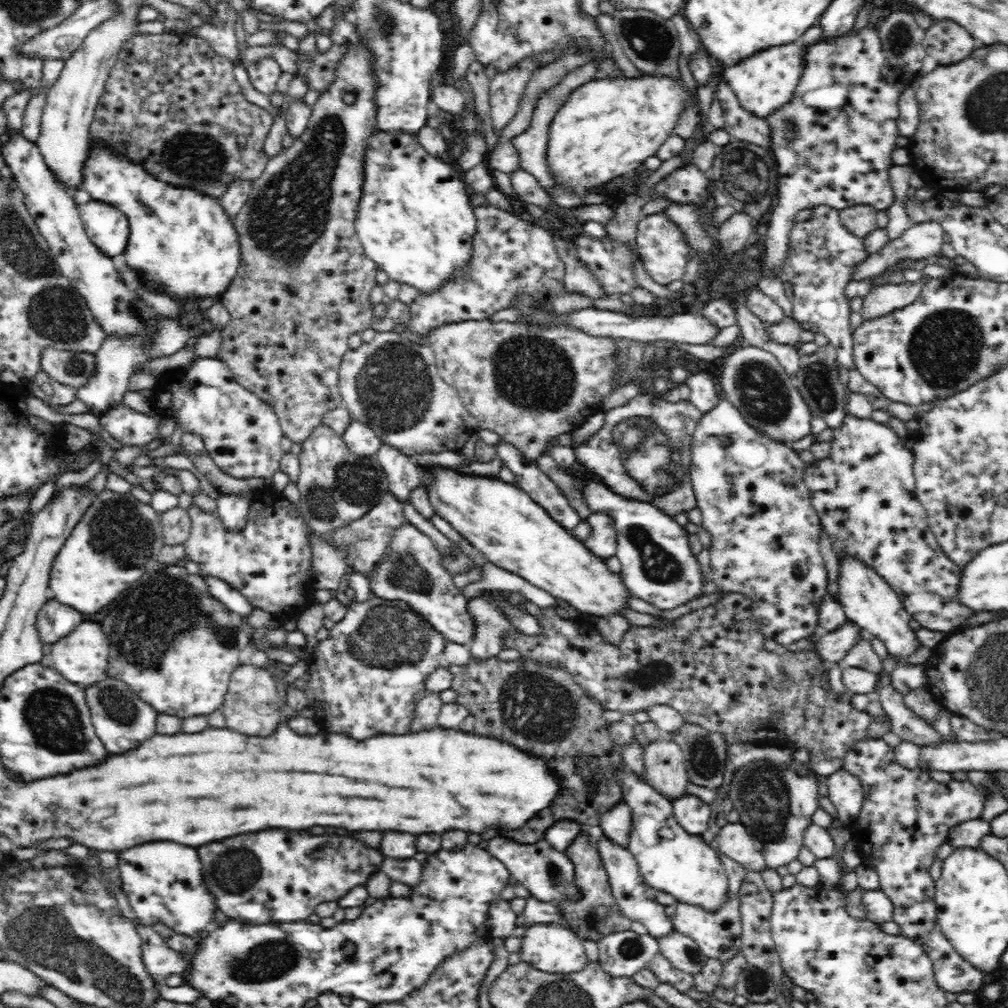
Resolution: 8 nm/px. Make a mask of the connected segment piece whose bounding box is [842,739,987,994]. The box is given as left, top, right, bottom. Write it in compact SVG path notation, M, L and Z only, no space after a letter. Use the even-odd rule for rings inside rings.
M860 739L854 742L842 758L842 769L850 771L862 783L864 800L861 811L855 819L848 824L851 838L858 844L861 852L862 864L868 866L878 875L879 889L888 895L892 901L892 921L900 927L899 934L907 939L912 939L915 944L923 948L933 964L935 982L945 992L966 994L975 992L983 987L983 972L973 968L965 962L963 956L957 954L954 947L937 922L935 903L935 882L928 872L940 846L947 843L951 830L962 823L981 818L984 802L987 800L987 790L972 784L971 780L956 781L952 779L947 786L940 784L920 767L908 769L900 765L895 759L893 749L883 739Z

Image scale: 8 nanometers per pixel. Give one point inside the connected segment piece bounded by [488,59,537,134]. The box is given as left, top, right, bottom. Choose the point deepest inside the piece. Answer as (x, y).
(505, 90)

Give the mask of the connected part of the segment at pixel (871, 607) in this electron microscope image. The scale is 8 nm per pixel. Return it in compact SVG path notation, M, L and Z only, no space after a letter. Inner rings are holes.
M846 555L840 558L840 574L837 580L839 586L839 604L844 608L848 621L858 625L863 634L870 638L880 639L892 658L898 662L901 659L909 658L921 646L921 642L915 633L914 621L904 609L899 596L880 577L872 567L864 565L859 558L852 558Z

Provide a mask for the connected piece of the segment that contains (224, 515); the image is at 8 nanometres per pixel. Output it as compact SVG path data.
M219 495L215 502L220 521L224 522L225 530L232 531L233 534L240 534L240 531L244 530L244 527L248 524L250 499L244 496Z

